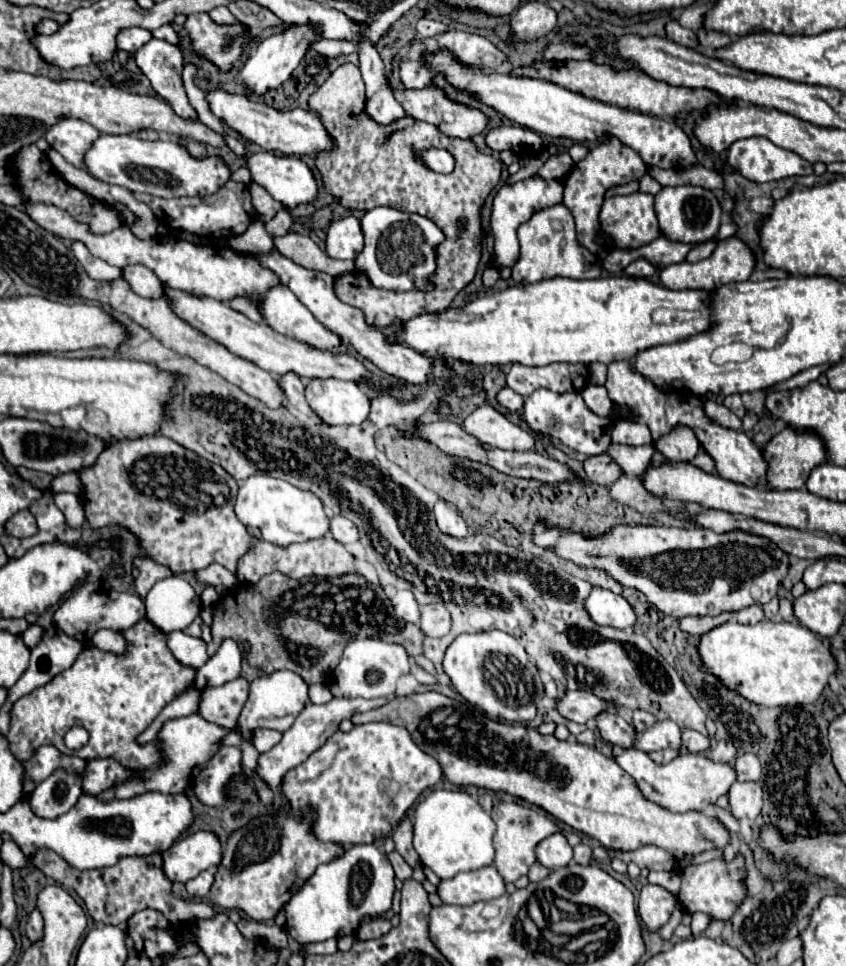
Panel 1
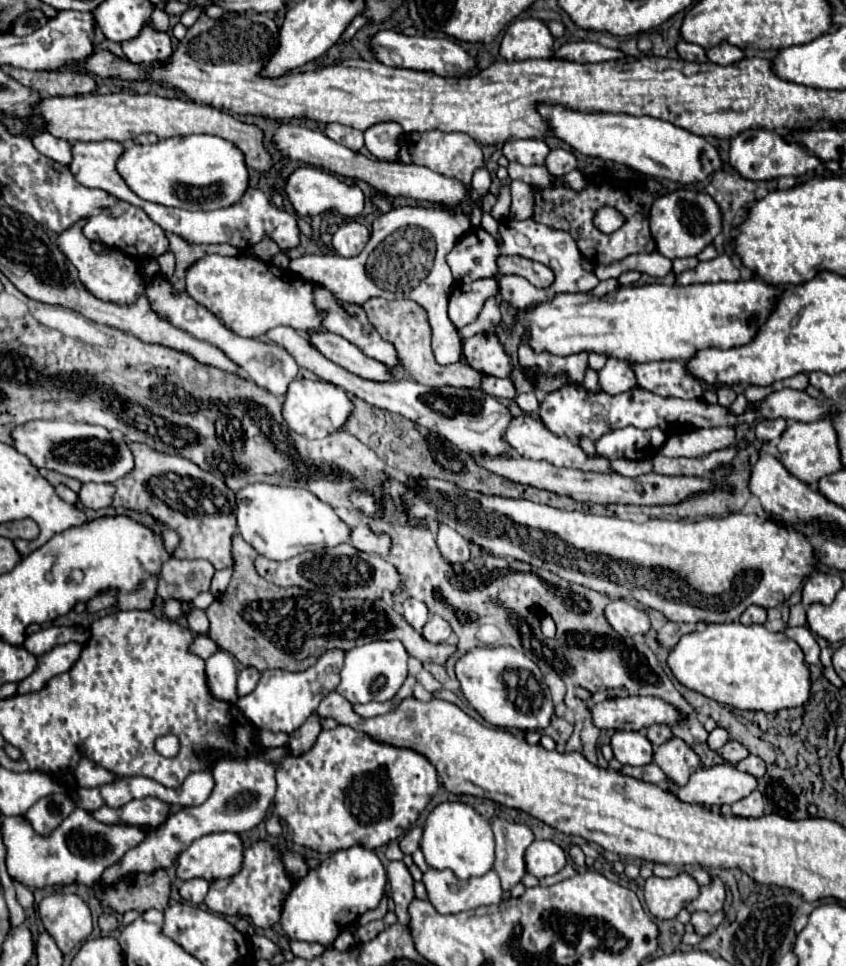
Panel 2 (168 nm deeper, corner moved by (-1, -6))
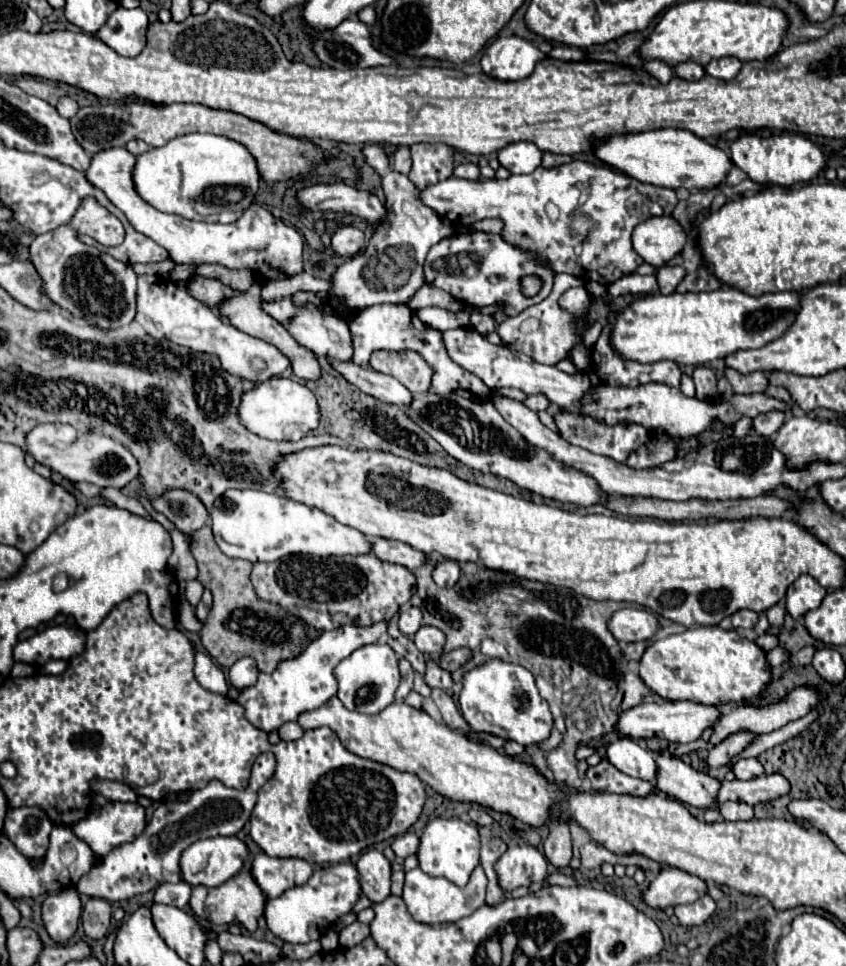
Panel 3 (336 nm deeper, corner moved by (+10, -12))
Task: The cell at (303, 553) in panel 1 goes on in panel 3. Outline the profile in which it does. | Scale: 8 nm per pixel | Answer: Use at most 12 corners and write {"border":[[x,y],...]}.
{"border":[[371,554],[255,564],[259,598],[307,624],[387,622],[415,592]]}

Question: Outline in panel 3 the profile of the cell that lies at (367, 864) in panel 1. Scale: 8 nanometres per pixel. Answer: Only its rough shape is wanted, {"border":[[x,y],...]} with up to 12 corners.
{"border":[[355,864],[317,868],[267,900],[283,942],[319,940],[363,890]]}

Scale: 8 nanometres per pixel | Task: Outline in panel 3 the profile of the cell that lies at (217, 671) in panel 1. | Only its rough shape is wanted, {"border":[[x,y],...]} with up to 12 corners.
{"border":[[195,654],[195,678],[205,690],[227,696],[229,684],[211,656]]}

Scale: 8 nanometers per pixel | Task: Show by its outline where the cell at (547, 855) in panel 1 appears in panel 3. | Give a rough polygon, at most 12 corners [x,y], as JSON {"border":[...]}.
{"border":[[533,846],[509,848],[495,866],[499,886],[543,882],[547,858]]}

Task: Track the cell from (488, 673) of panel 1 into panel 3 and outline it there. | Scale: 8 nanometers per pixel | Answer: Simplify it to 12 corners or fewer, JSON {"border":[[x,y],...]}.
{"border":[[489,660],[463,674],[459,708],[475,732],[523,746],[553,716],[533,674]]}

